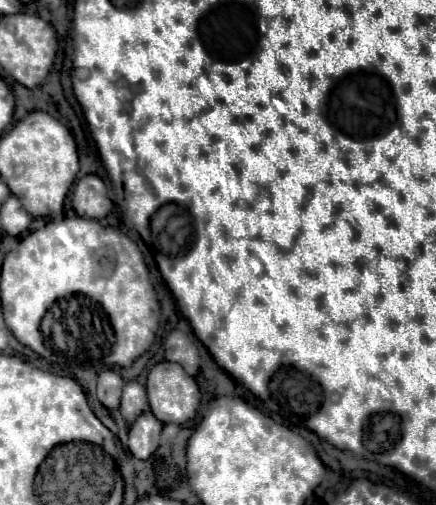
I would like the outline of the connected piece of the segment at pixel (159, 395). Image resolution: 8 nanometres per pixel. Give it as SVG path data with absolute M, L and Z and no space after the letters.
M160 362L148 372L148 404L162 424L184 424L196 416L200 390L180 364Z

